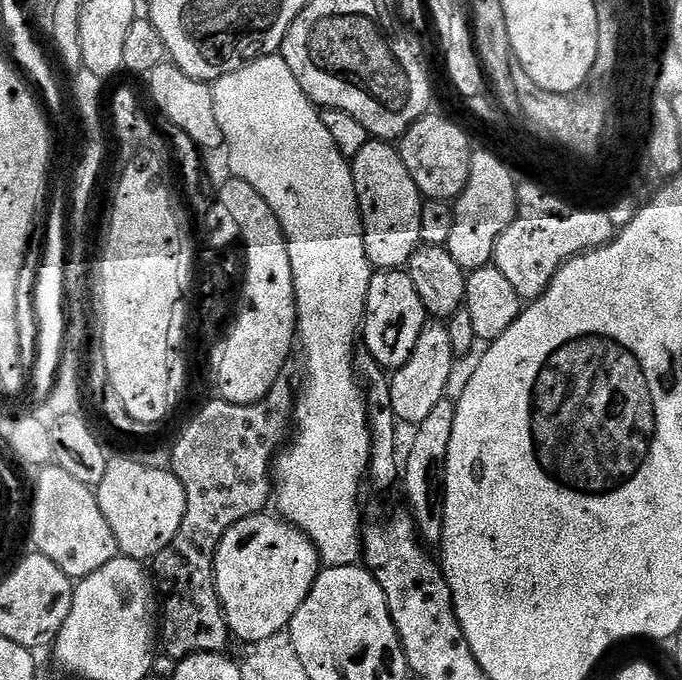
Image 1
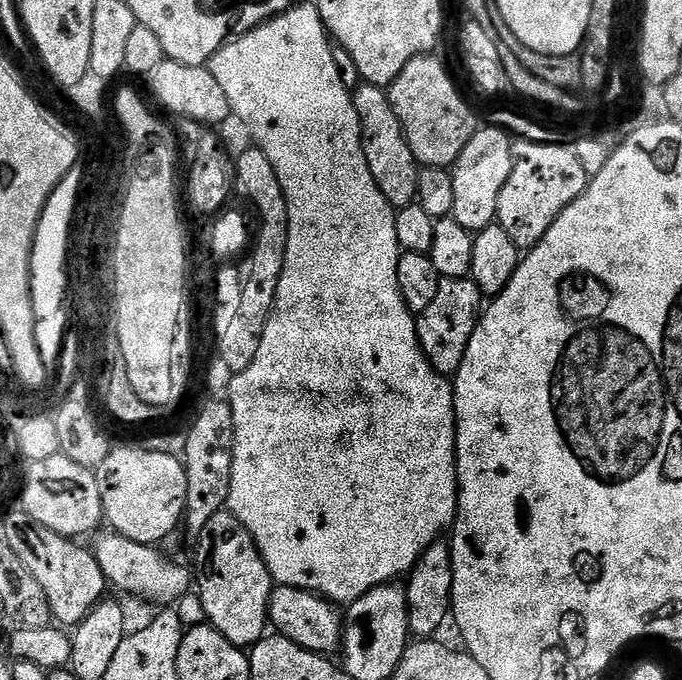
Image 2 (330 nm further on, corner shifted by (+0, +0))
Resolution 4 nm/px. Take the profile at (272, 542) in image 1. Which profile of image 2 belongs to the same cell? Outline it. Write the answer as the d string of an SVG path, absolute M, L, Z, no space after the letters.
M225 510L210 518L195 548L200 604L208 615L205 616L207 623L234 642L234 646L251 649L253 644L264 639L269 627L268 604L274 587L270 570L254 538L232 512Z

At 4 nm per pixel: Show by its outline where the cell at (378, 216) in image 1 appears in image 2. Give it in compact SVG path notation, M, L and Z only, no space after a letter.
M359 83L351 89L354 110L358 110L362 150L366 154L366 162L370 166L370 174L374 174L374 182L382 194L399 210L417 203L418 190L417 165L414 154L406 142L406 134L402 130L402 122L398 122L398 114L394 114L394 106L390 106L387 91L379 84Z

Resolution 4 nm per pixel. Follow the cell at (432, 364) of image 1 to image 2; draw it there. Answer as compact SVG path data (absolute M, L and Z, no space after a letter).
M471 278L462 280L441 279L438 294L434 294L434 302L419 313L416 322L416 333L420 345L428 355L428 361L438 371L451 377L462 366L462 358L466 354L466 346L476 329L476 322L482 315L482 293L480 287Z

